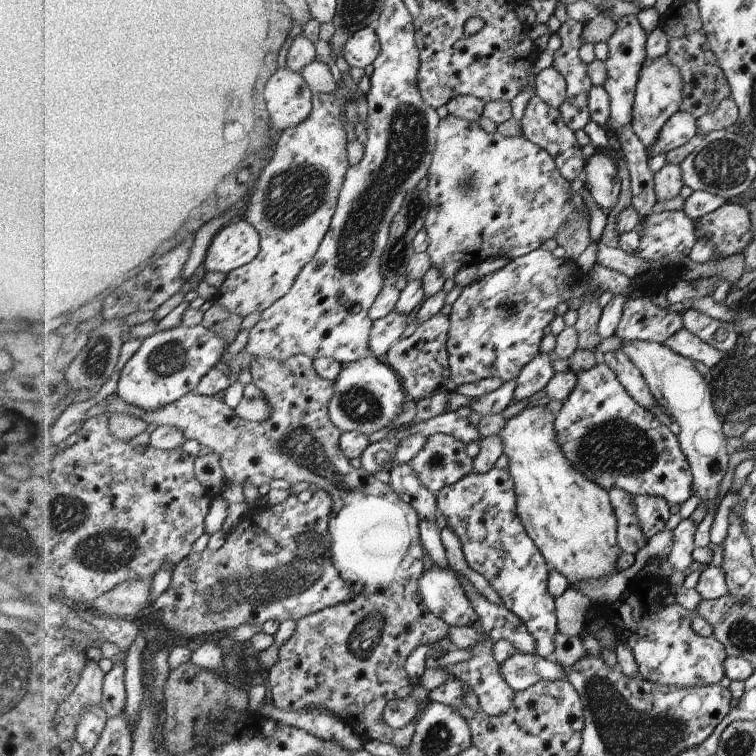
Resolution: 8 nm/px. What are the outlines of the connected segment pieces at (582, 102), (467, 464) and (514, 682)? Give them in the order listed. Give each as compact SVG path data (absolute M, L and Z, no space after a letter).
M568 19L561 28L557 31L562 41L562 46L554 52L553 68L556 68L564 76L567 83L567 96L564 103L558 108L562 112L563 122L567 124L571 130L584 129L588 122L591 122L590 116L590 93L594 86L591 82L589 74L586 74L586 64L582 64L580 60L580 46L584 43L581 40L584 24L575 22L573 19Z
M437 433L431 435L423 448L412 458L409 466L414 470L419 482L432 494L451 486L473 472L473 460L466 453L467 446L452 436Z
M512 652L509 658L501 664L501 673L507 680L512 691L524 691L539 681L567 681L567 675L563 666L555 662L553 658L544 659L537 654Z

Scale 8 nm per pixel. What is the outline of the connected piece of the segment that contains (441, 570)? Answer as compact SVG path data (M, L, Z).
M434 563L419 579L419 591L427 608L450 628L479 627L478 616L452 569Z

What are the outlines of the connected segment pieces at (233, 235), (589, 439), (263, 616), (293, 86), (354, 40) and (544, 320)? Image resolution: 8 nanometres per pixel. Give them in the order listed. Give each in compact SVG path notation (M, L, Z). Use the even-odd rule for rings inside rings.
M243 216L234 220L216 236L205 265L208 271L230 275L255 261L263 250L263 236Z
M601 359L594 368L577 375L576 387L556 416L563 453L575 469L600 487L617 487L631 496L661 497L670 506L682 505L690 498L693 475L678 436L646 407L639 406Z
M319 487L306 504L300 502L295 494L290 494L281 504L270 506L268 510L256 510L230 534L226 545L219 552L206 549L192 553L177 566L172 586L153 604L155 618L162 620L172 637L190 639L195 634L226 632L228 628L238 627L243 623L262 627L269 620L279 621L281 624L288 619L298 622L310 614L340 605L340 602L349 602L355 598L354 592L344 584L328 558L328 518L332 510L330 492ZM237 606L244 606L257 614L234 614Z
M280 68L274 75L269 76L265 81L262 101L266 105L266 110L271 116L272 126L276 126L278 132L284 132L295 125L300 125L311 114L314 105L314 97L311 88L302 79L299 73L286 68Z
M367 27L356 31L346 44L344 59L352 68L365 69L376 61L381 49L382 44L379 42L378 35L375 34L374 27Z
M535 249L532 253L512 259L501 270L476 279L462 288L458 300L452 304L447 335L450 380L460 387L489 377L500 378L503 382L516 379L538 354L540 340L548 331L548 324L555 318L558 304L564 302L569 310L578 310L590 295L601 296L606 290L597 286L589 276L572 278L571 269L564 269L564 274L556 274L556 254Z

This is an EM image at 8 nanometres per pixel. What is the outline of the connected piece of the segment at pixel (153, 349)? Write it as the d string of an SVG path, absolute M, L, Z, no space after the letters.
M206 324L196 327L181 325L177 328L156 332L153 336L142 340L140 347L138 352L136 352L121 372L117 394L129 404L146 409L147 411L155 411L195 392L198 386L203 382L203 379L207 377L216 366L221 365L221 362L227 354L228 342L224 340L219 329L212 329L206 326Z

